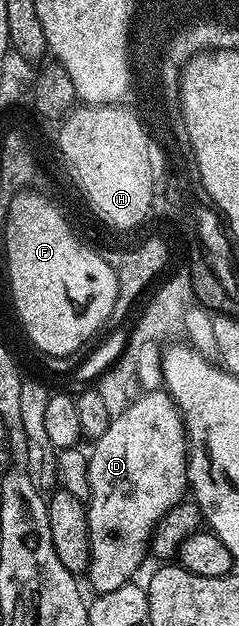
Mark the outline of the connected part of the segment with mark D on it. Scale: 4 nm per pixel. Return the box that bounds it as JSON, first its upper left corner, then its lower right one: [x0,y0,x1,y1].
[86,389,190,595]

